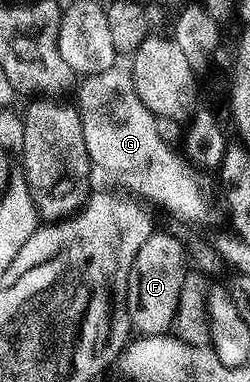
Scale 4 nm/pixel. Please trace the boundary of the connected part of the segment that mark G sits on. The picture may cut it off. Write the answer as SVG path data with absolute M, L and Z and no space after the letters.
M113 67L104 73L87 75L77 84L77 91L84 145L95 168L103 167L128 190L164 205L172 214L188 221L208 221L213 217L209 183L197 175L198 171L185 156L175 155L171 144L160 137L155 123L157 116L140 101L129 70Z

